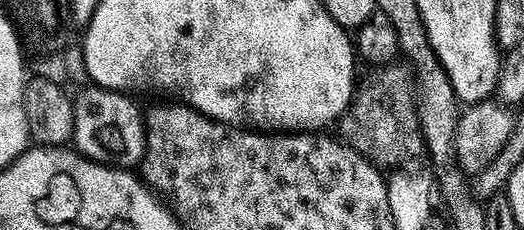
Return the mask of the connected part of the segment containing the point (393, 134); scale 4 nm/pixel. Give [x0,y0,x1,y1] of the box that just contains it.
[339,64,424,169]

